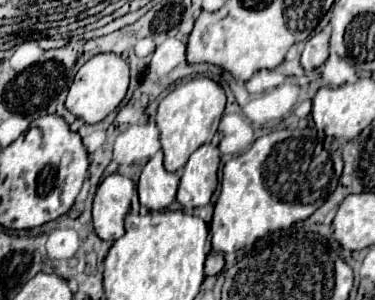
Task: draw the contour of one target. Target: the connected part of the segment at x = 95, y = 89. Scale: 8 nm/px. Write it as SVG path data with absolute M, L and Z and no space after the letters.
M100 53L94 55L92 59L88 59L76 73L68 97L66 97L66 109L84 119L86 123L98 123L102 121L106 115L110 115L124 99L126 89L130 82L130 69L128 63L116 55L116 53Z

